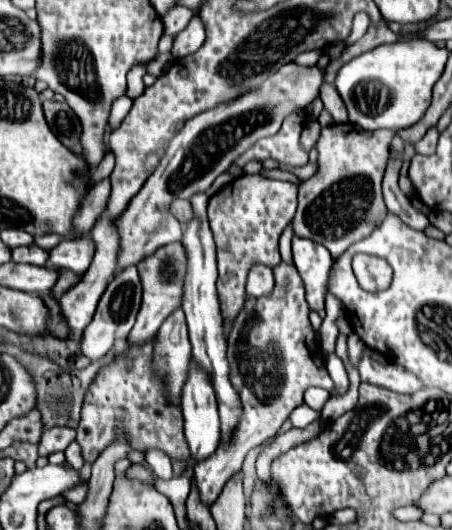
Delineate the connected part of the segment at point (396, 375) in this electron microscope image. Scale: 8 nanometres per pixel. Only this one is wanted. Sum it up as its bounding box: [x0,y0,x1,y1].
[358,348,422,392]

